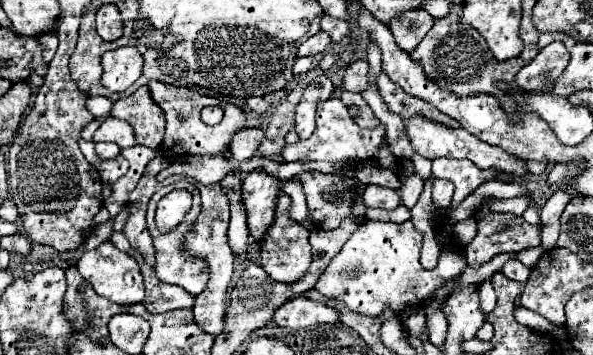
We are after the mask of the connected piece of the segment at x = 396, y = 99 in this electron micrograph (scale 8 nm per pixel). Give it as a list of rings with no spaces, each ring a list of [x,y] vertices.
[[[385,74],[379,76],[379,90],[381,90],[381,96],[385,98],[387,106],[389,106],[395,114],[399,114],[401,118],[413,116],[413,114],[417,114],[417,112],[423,112],[423,116],[429,116],[431,120],[437,120],[437,122],[441,122],[441,124],[447,124],[449,128],[459,126],[451,116],[439,112],[431,102],[425,102],[425,100],[421,100],[421,98],[415,98],[415,96],[403,92],[403,90],[401,90],[397,84],[393,84]]]

